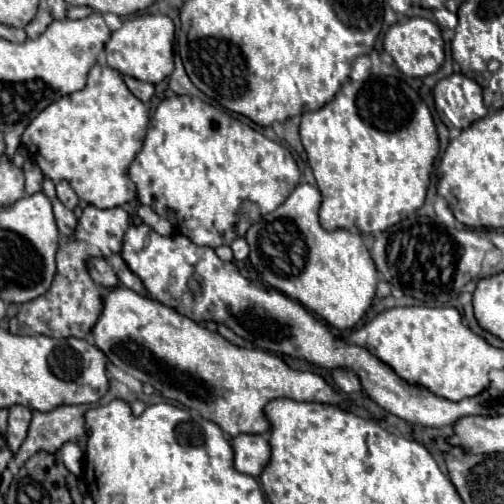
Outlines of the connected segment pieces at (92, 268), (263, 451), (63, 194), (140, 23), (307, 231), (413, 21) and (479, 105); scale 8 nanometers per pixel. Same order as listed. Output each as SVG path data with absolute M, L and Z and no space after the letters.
M91 257L89 259L89 275L93 277L93 281L97 285L103 285L105 289L111 289L119 283L117 277L113 275L113 269L107 263L107 259L103 259L103 257Z
M237 435L231 439L233 465L237 471L251 477L259 477L261 469L269 461L269 441L265 435Z
M65 181L57 183L57 199L59 199L67 209L75 209L77 203L79 203L75 191L73 191L73 189L69 187L69 183L65 183Z
M137 15L125 19L123 25L111 33L105 45L107 63L123 75L147 83L159 83L173 71L173 39L175 25L167 15Z
M309 183L297 185L273 213L267 213L249 227L245 235L251 249L249 261L265 283L297 299L331 327L351 329L371 307L377 287L377 269L359 233L347 229L329 233L319 225L319 205L321 193L317 187Z
M411 17L407 23L395 23L389 27L389 31L383 37L383 49L395 59L397 67L407 75L407 77L425 77L435 73L443 61L445 61L445 51L443 51L443 39L439 27L423 17Z
M449 75L433 89L435 109L448 128L465 129L487 115L481 87L465 75Z

